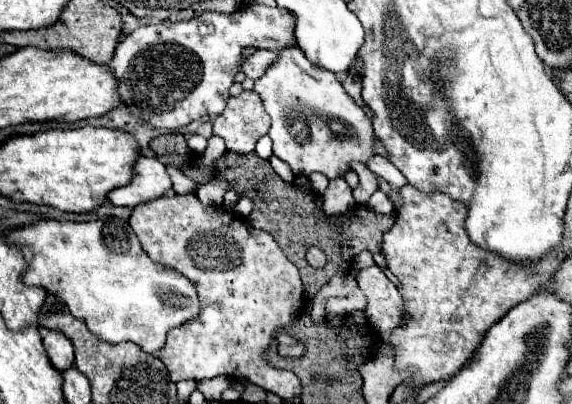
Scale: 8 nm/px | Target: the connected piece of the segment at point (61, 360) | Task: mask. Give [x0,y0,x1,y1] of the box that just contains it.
[43,330,75,372]

